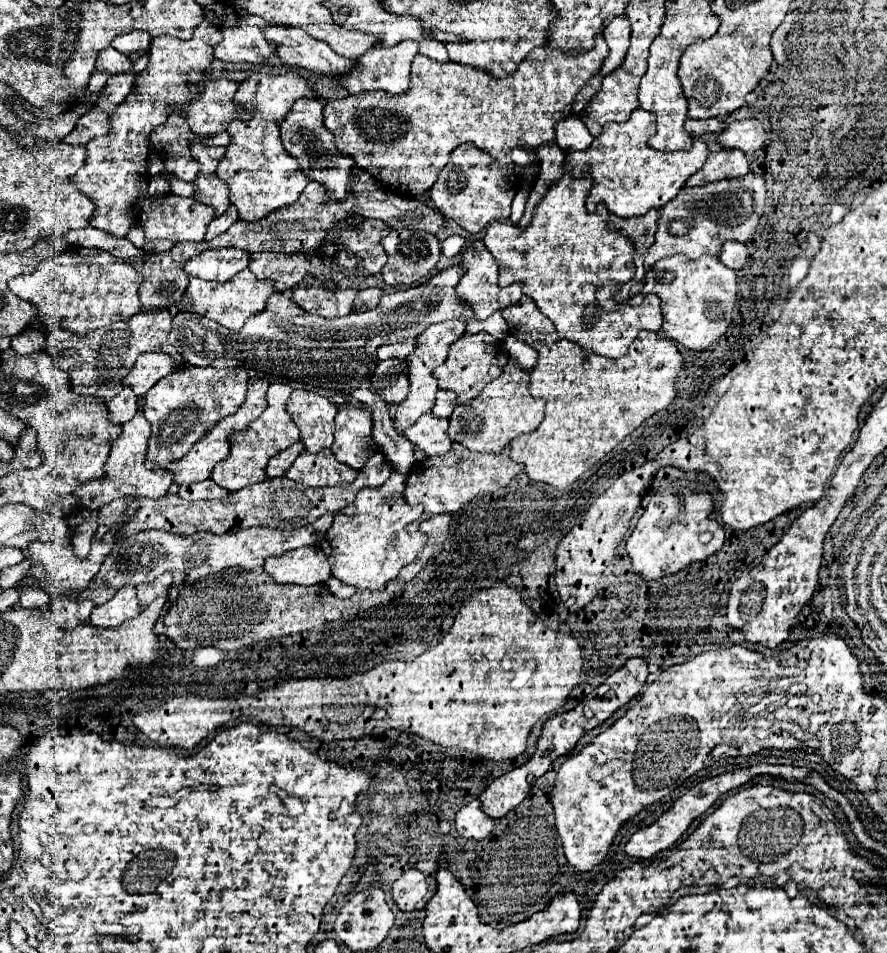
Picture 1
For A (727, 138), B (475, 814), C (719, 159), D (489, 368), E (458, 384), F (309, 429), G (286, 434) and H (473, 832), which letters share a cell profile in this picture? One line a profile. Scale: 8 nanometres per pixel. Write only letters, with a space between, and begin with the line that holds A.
A
B H
C
D E
F
G

